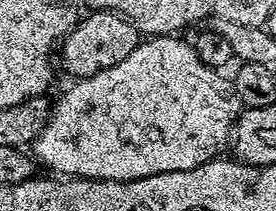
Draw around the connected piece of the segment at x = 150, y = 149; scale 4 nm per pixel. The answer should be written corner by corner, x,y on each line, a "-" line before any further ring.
149,37
144,41
138,42
137,48
133,50
131,53
127,53
127,57
123,57
123,61
119,61
119,65
111,65
111,69
107,69
106,71
100,71
95,75
90,75
87,79
77,79
74,82
74,87
69,87
65,91
65,96
62,97
61,100
58,101
57,104
54,105
53,111
51,107
51,114
45,120
45,127
42,129
40,133
38,133
36,139
33,140
31,144
31,155
34,160
38,164
41,163
46,167
46,172
52,173
57,177
80,177
82,179
110,179
111,181
119,181
120,183
130,183
132,179
142,179
143,177
155,177
159,173
179,173
180,171
186,171
187,169
195,169
199,165
203,165
204,163
209,163
211,160
218,158
222,154
221,151
226,150
227,144
230,142
234,126
237,121
237,116
239,114
239,104
237,101
236,95
233,94
233,89
228,78
225,79
220,70
208,67
207,65
203,65
203,61
199,61
199,57
197,56
197,48
196,46
187,44
181,40
181,37

